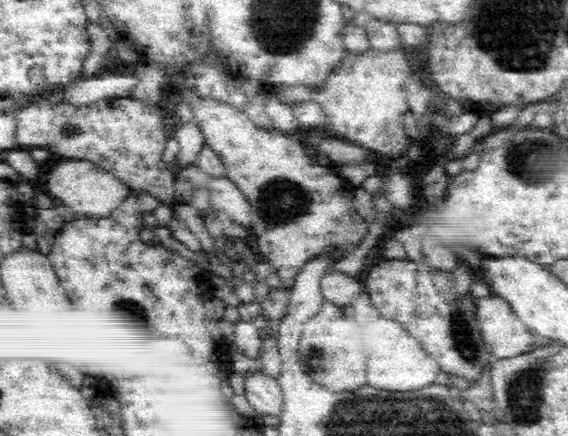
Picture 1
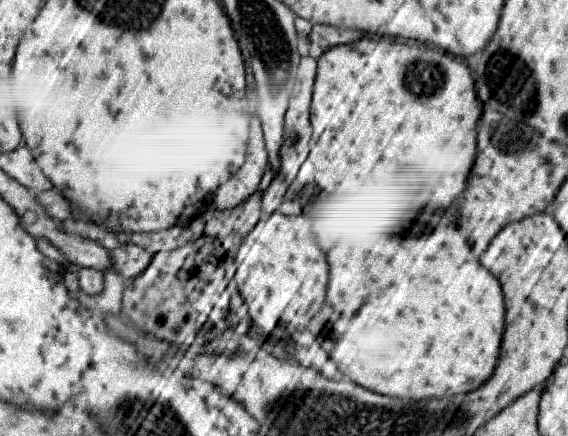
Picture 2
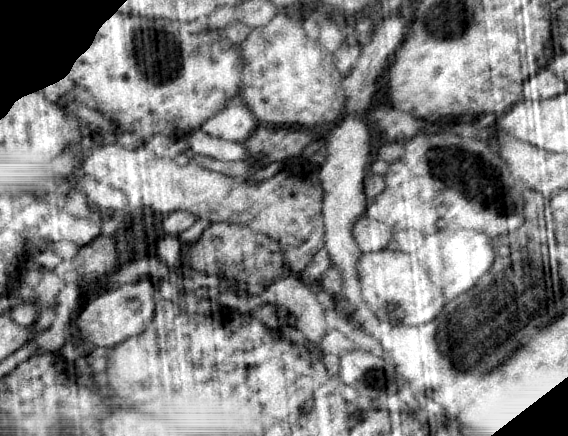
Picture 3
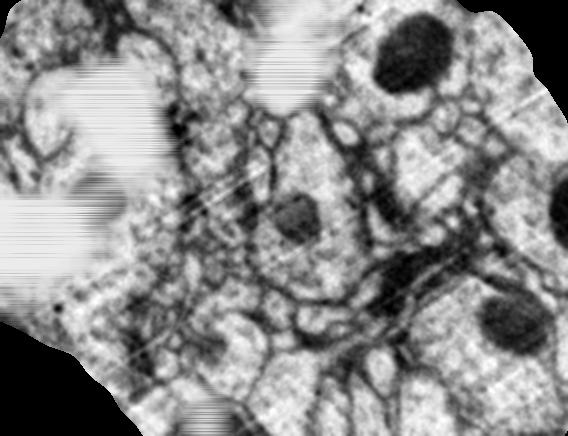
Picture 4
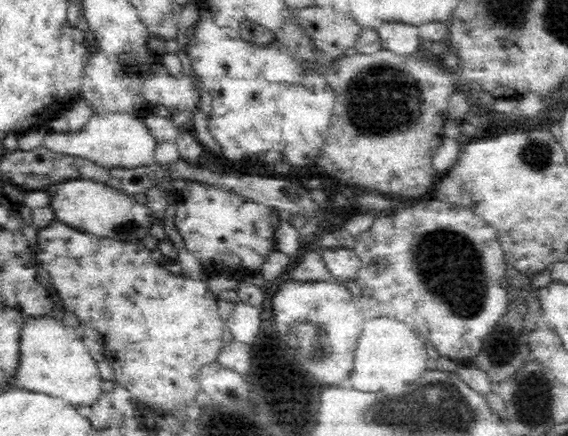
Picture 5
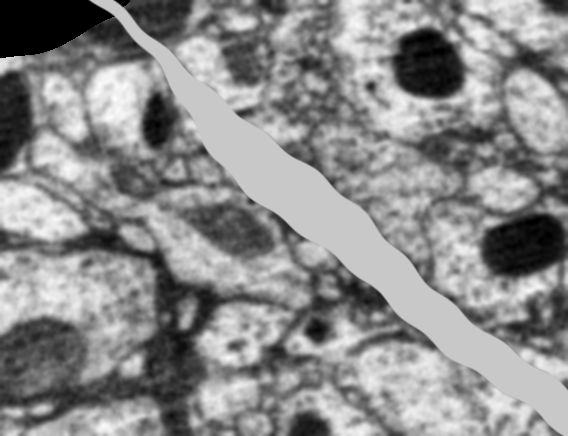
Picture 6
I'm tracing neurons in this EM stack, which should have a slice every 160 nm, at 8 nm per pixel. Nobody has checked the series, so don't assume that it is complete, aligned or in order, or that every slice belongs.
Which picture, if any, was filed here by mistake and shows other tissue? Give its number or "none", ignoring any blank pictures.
2

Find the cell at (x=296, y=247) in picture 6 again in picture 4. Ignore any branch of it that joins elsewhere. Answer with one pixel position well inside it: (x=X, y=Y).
(x=260, y=170)

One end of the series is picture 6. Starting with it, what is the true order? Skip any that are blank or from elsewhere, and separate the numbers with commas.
6, 4, 1, 3, 5

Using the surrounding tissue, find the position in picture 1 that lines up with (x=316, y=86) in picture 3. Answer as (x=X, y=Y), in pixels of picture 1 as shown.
(x=390, y=133)

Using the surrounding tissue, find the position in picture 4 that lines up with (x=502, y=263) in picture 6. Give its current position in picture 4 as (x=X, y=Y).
(x=201, y=23)

